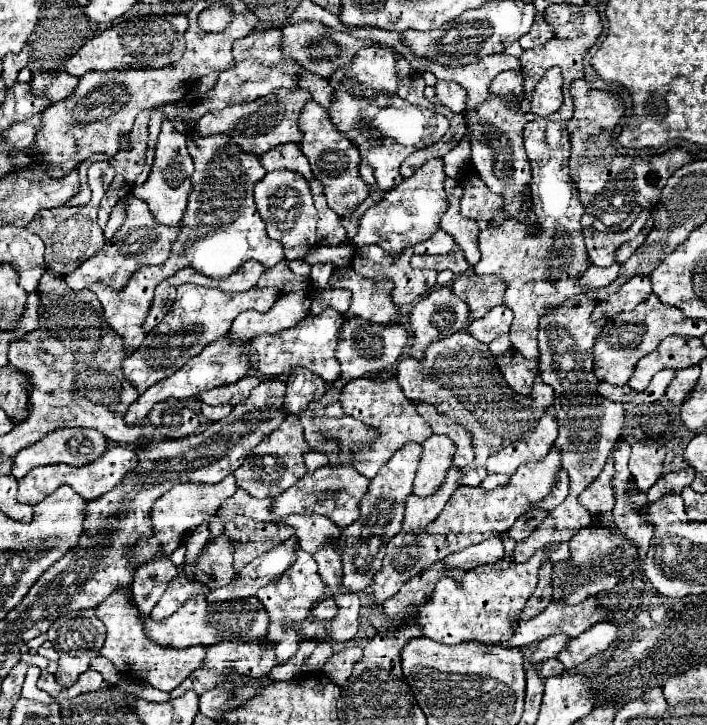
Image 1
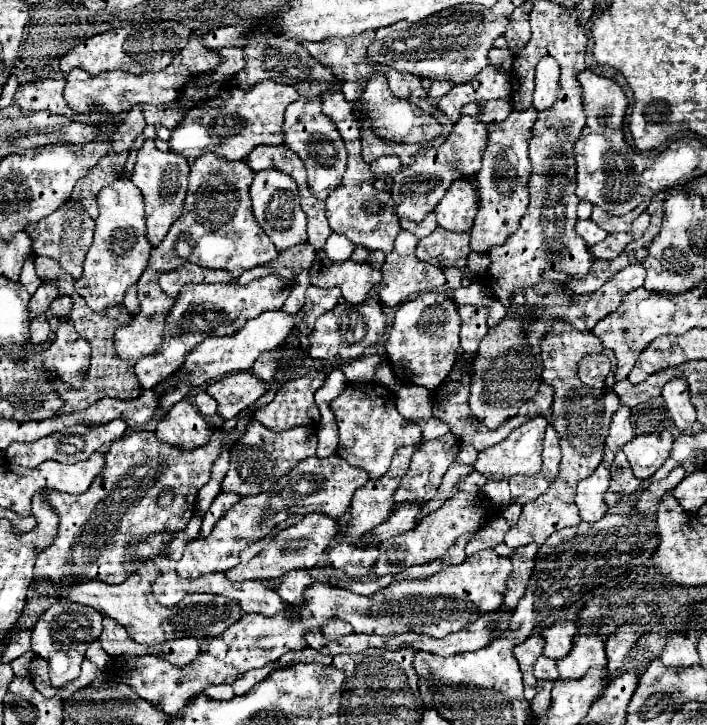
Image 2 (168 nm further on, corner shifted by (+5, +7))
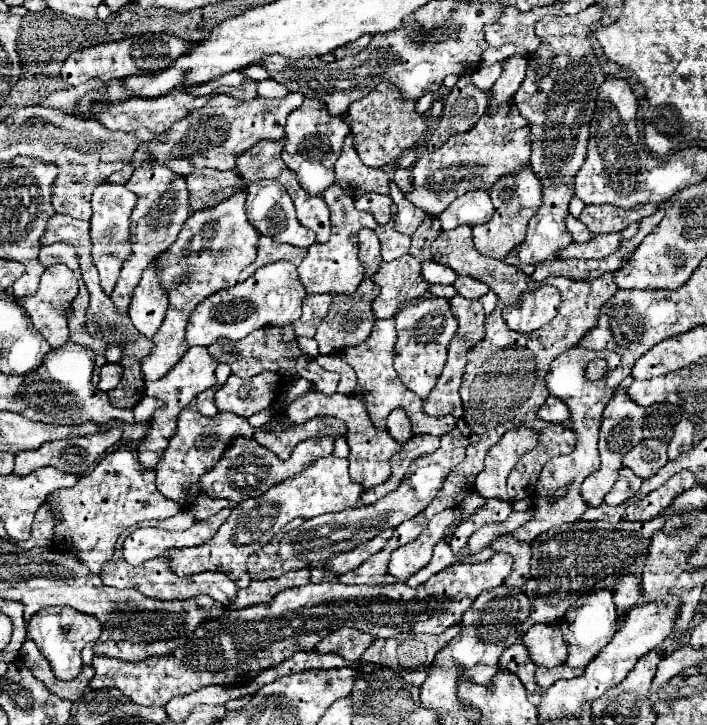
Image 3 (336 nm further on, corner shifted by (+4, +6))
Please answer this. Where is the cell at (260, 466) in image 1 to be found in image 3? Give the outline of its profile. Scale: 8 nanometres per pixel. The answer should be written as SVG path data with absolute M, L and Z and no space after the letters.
M237 437L235 443L219 459L217 467L213 467L213 471L209 471L201 477L199 487L201 487L201 491L205 491L211 497L221 497L221 499L241 503L245 499L263 495L269 487L281 483L283 479L289 479L289 477L297 475L297 471L303 471L313 459L329 457L331 451L333 451L333 439L329 439L329 437L311 437L311 439L305 439L305 441L297 443L293 453L289 455L289 459L281 461L281 459L277 459L277 455L273 455L271 451L261 447L255 439Z

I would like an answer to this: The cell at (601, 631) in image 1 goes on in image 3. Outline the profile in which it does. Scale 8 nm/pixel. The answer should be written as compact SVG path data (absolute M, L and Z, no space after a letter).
M557 623L533 625L525 633L523 643L527 645L529 657L535 661L535 665L555 667L567 659L567 645Z

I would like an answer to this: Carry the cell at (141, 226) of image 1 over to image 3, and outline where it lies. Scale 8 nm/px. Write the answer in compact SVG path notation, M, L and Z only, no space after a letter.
M101 183L93 191L91 207L93 207L93 217L91 217L91 239L93 239L93 261L101 277L101 287L108 296L115 289L115 283L119 279L123 261L131 257L131 243L129 243L129 229L131 229L131 213L137 205L137 195L131 193L125 185L121 183Z

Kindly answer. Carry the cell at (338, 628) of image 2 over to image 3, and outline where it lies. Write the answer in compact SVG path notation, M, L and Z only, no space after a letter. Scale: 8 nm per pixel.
M343 627L339 631L329 633L325 639L321 639L315 651L317 653L337 653L347 661L359 661L361 653L365 651L365 647L369 647L369 643L373 643L373 637L367 637L363 631Z

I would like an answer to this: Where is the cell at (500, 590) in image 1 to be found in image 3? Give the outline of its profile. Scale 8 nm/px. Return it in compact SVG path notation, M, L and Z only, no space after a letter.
M495 553L485 563L445 567L419 587L407 587L405 583L309 583L293 587L275 595L269 603L225 611L221 619L203 623L173 655L147 657L137 663L95 655L95 677L89 687L117 687L127 699L139 705L165 707L175 695L187 695L207 685L245 685L263 669L289 659L295 651L311 651L323 637L345 625L361 629L375 639L387 639L399 633L439 635L447 627L461 623L463 613L473 605L477 595L499 587L511 573L511 563L511 555Z

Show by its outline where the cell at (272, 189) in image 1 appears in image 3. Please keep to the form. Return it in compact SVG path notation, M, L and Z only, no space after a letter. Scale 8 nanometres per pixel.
M261 179L257 183L249 183L247 187L247 217L249 223L261 233L271 239L277 239L279 243L289 243L295 247L309 247L315 241L315 235L311 229L303 227L295 215L293 201L285 187L277 183L277 179Z

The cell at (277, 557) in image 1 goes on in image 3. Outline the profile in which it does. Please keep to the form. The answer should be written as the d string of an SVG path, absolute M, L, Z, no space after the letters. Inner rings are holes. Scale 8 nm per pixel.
M457 427L451 433L441 435L441 447L431 455L423 455L423 457L415 459L411 463L409 475L403 479L403 483L395 491L391 491L389 495L379 499L375 505L353 507L353 509L345 509L339 513L325 513L325 515L303 521L301 527L289 531L291 535L287 537L287 541L279 543L277 557L283 561L285 559L305 559L311 565L315 565L317 561L327 561L327 557L331 553L339 553L339 549L333 549L333 545L339 541L363 543L363 541L373 539L383 529L399 527L403 521L421 513L435 499L435 495L443 487L443 481L449 475L449 471L453 469L453 465L457 465L465 459L467 445L469 445L467 439L461 435L461 431L457 431ZM411 475L413 475L413 483L409 483Z

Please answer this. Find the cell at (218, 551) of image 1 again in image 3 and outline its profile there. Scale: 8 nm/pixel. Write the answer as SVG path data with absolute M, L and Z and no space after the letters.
M321 457L307 465L293 479L285 479L279 485L273 485L265 495L241 501L229 515L229 519L219 527L219 531L209 539L209 543L189 549L171 551L171 569L181 575L193 575L203 571L221 571L237 583L237 587L247 587L251 577L247 573L247 557L253 555L257 545L265 545L273 539L279 529L283 529L291 519L303 517L311 519L331 511L343 511L355 507L363 487L349 477L349 461L339 457Z

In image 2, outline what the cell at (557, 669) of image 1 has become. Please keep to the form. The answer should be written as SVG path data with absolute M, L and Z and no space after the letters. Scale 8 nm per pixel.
M540 656L534 664L534 676L538 680L556 680L558 678L558 670L556 670L556 662L546 658L546 656Z

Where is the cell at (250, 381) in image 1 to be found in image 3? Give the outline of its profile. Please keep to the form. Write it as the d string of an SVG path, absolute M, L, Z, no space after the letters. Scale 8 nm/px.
M263 371L251 379L231 375L227 383L215 391L215 405L219 411L231 411L239 417L251 417L267 409L281 387L281 377L273 371Z

